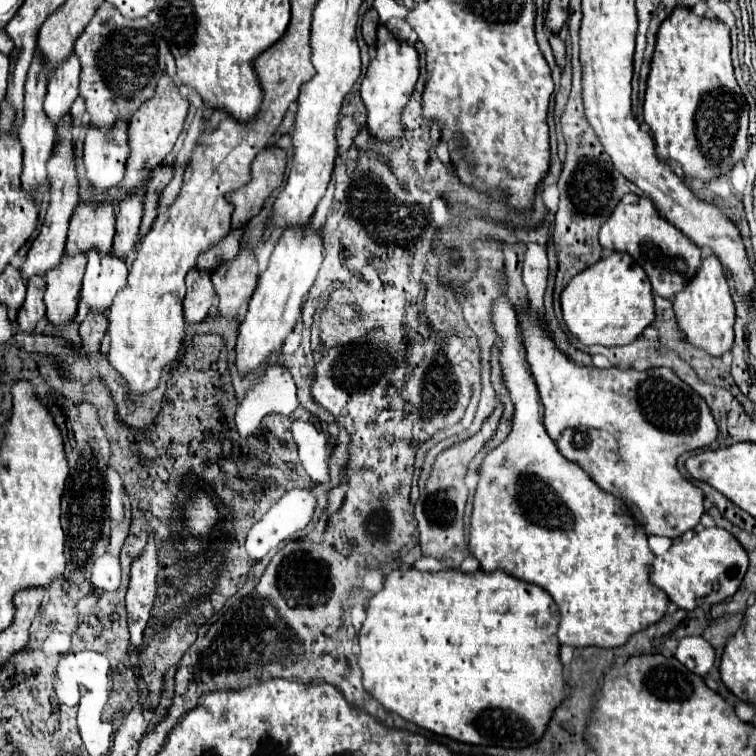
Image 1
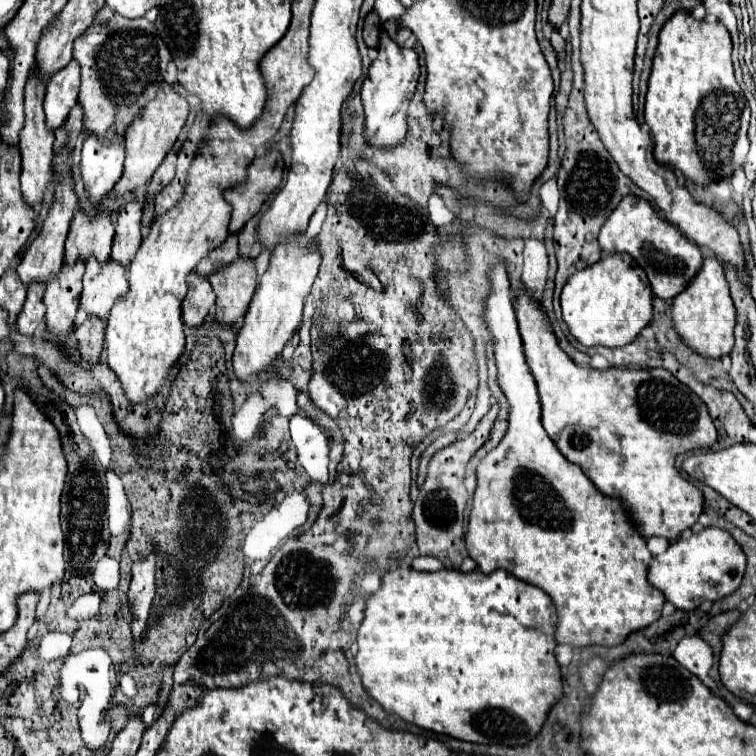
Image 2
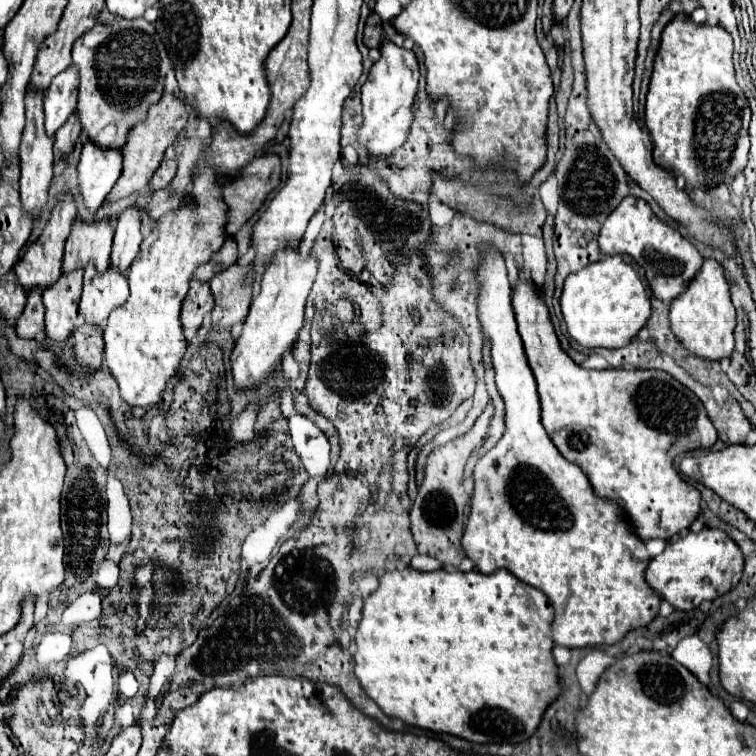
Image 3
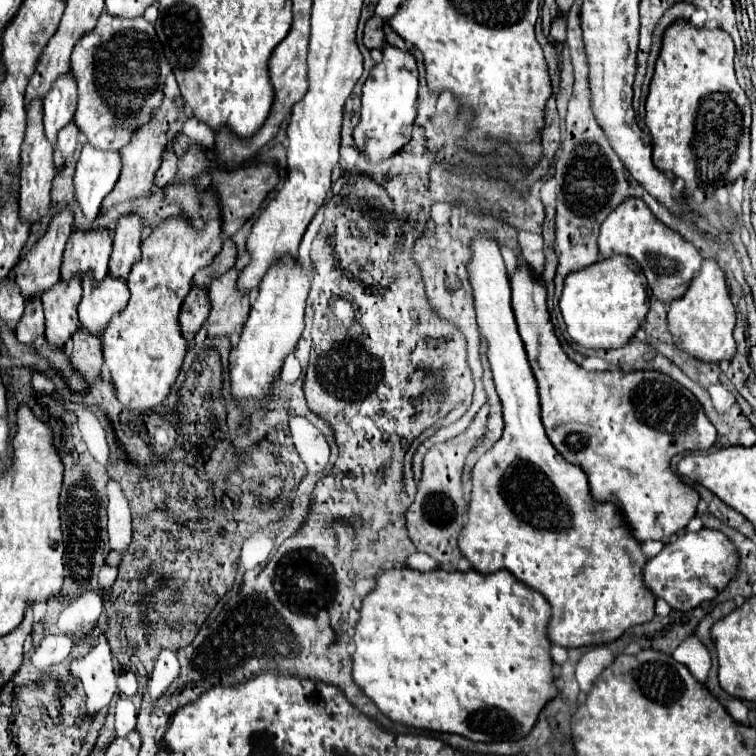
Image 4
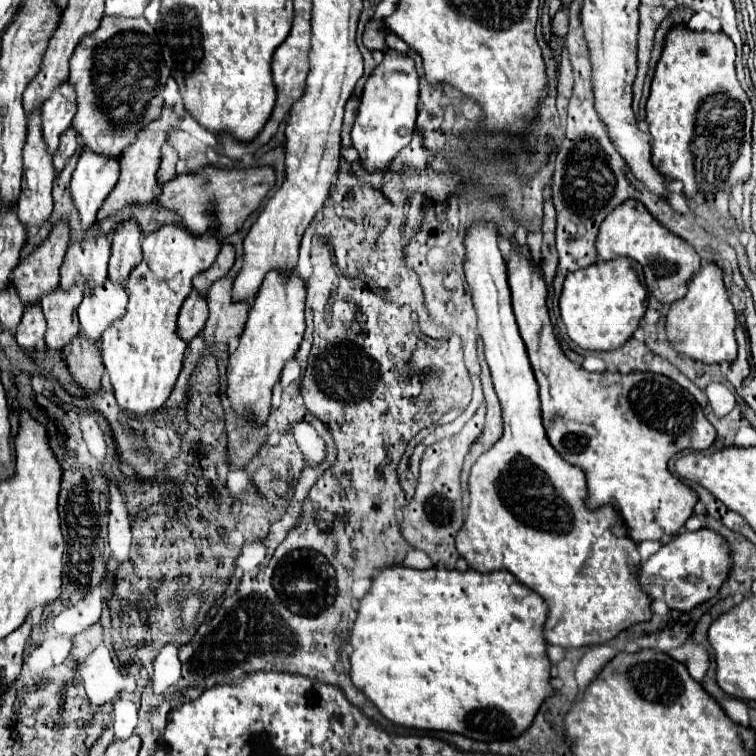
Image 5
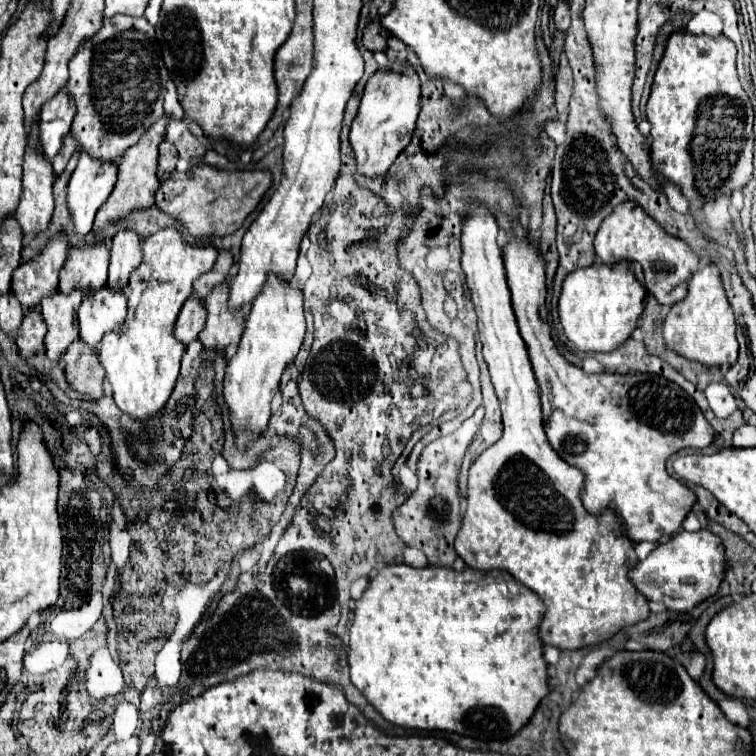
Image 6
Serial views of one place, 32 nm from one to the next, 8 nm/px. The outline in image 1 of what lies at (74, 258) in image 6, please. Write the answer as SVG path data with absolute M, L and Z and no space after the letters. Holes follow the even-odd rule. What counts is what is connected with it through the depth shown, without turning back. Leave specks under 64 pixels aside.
M78 204L76 212L70 220L68 240L66 240L66 256L88 254L96 250L106 256L112 250L114 238L114 208L112 206L88 206Z

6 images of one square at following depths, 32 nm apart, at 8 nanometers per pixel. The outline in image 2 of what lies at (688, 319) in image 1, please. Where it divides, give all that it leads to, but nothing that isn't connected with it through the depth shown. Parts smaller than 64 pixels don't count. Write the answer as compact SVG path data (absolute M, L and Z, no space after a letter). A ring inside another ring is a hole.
M706 258L700 272L680 296L672 300L672 324L684 344L706 358L728 356L734 348L734 304L730 298L724 266L716 258Z

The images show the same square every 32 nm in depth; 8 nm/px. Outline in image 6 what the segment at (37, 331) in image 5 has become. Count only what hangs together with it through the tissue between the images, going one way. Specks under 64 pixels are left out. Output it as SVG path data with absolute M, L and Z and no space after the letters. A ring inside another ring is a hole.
M28 312L24 316L24 322L16 336L20 356L22 358L36 356L44 344L44 336L46 336L46 328L44 328L44 320L42 320L40 312Z

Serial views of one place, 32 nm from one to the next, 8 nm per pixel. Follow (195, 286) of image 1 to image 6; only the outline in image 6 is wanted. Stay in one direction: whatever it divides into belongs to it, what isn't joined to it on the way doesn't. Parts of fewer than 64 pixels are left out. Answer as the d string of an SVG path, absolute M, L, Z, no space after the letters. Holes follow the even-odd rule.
M194 296L188 298L178 314L176 326L174 326L174 336L188 346L190 342L194 342L198 338L198 334L202 332L206 322L206 312L204 312L204 304L200 304Z

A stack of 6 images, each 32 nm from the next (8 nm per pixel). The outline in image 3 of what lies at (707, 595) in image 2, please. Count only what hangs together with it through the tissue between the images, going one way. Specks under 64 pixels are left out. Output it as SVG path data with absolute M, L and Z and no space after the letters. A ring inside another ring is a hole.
M702 528L698 534L690 532L674 542L668 542L666 550L648 562L646 582L676 610L694 610L700 602L714 600L728 592L728 588L740 580L740 572L742 552L728 534L716 528Z

